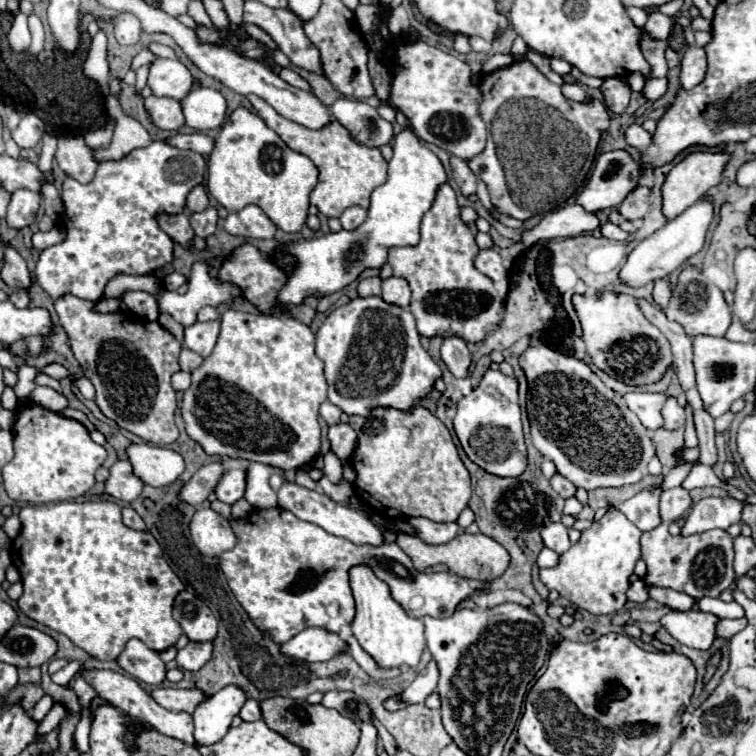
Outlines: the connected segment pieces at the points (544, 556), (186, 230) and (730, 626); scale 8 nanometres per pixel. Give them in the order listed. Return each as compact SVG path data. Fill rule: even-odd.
M544 547L542 553L538 555L538 565L540 565L540 567L556 567L558 561L560 561L560 555L554 553L552 549L546 549L546 547Z
M162 213L158 217L160 221L160 229L174 241L178 241L180 245L184 247L190 247L192 245L192 239L194 239L194 231L188 223L188 217L184 213L178 213L178 215L166 215Z
M720 619L716 625L716 635L722 639L730 639L732 635L736 635L740 629L744 629L746 619Z

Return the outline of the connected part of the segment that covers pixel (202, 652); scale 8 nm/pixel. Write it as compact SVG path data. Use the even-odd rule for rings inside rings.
M190 641L184 649L178 651L176 663L180 669L198 671L200 667L208 663L210 657L212 657L212 643L192 643Z

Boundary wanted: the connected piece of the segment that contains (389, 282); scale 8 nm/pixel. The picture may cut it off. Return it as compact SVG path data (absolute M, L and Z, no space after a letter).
M388 277L382 281L382 299L386 303L398 305L406 309L410 305L410 287L404 279L400 277Z

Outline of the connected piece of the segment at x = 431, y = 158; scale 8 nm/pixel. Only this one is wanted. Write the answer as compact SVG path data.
M404 129L394 139L394 157L388 163L388 181L372 191L368 217L354 231L340 229L338 233L326 233L314 239L288 241L274 251L292 255L296 265L290 275L286 275L284 287L278 291L278 301L286 305L302 305L308 297L330 297L344 289L364 269L382 269L388 251L392 247L410 247L420 241L420 221L430 209L436 189L446 181L446 171L440 159L420 143L420 139Z

